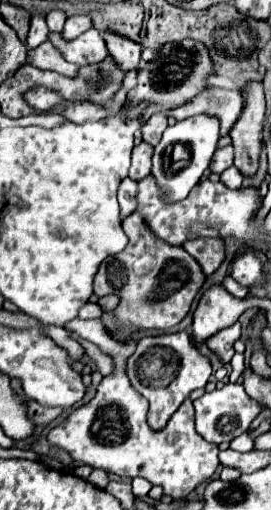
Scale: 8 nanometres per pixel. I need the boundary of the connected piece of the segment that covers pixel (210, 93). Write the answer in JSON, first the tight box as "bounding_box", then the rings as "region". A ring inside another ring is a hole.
{"bounding_box":[165,87,243,137],"region":[[[207,87],[203,89],[203,93],[199,93],[199,97],[193,97],[191,101],[187,101],[187,105],[179,105],[179,109],[171,109],[171,113],[165,115],[183,121],[199,113],[209,113],[213,117],[219,117],[221,137],[225,137],[239,119],[241,111],[243,111],[243,95],[239,89]]]}

